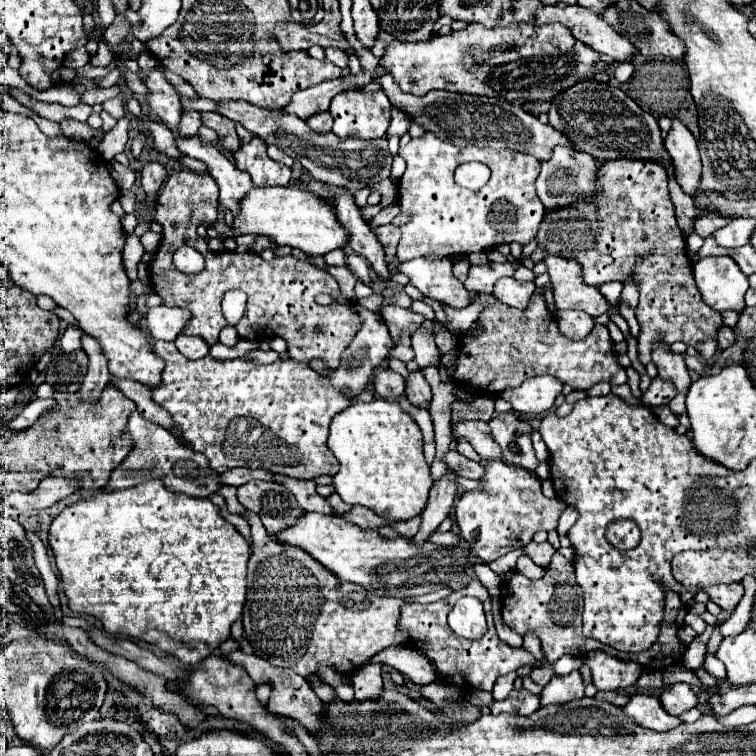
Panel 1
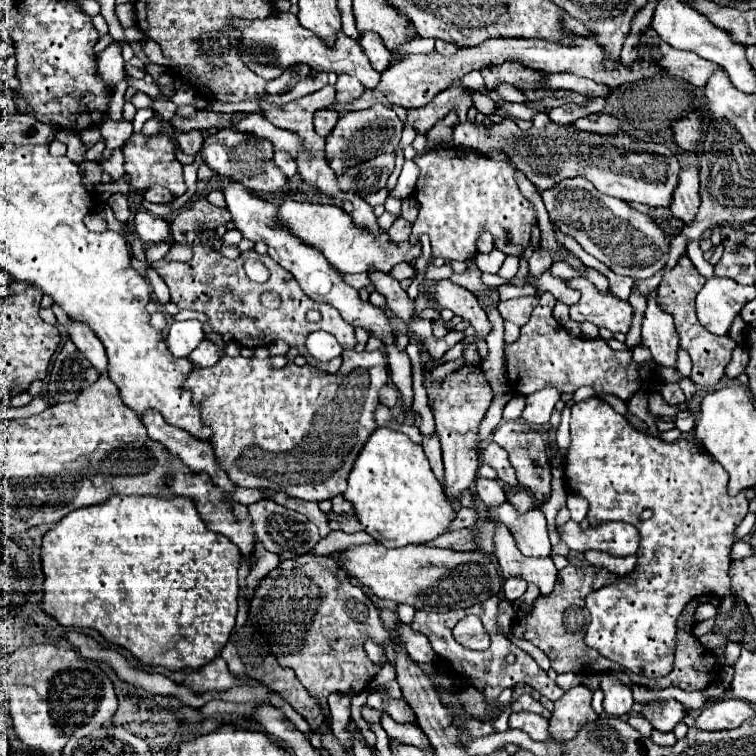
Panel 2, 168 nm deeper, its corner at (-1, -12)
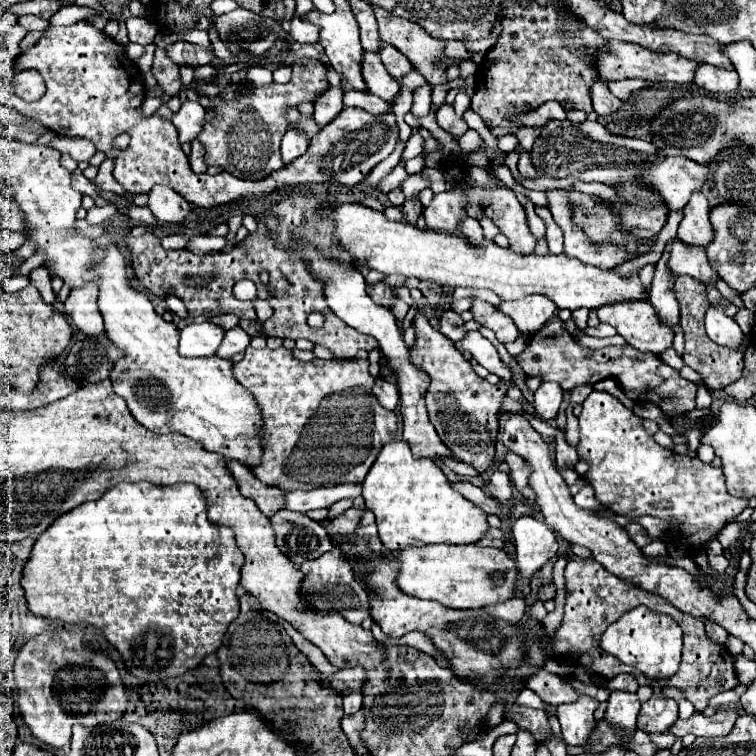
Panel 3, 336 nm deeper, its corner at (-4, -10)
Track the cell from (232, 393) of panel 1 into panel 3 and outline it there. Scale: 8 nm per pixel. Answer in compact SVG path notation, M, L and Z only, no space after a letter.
M246 348L240 362L232 362L234 378L256 398L262 412L262 460L258 466L248 466L248 470L264 484L276 486L280 490L314 490L320 486L336 486L344 482L360 484L364 482L380 446L394 440L398 418L392 410L380 406L372 394L376 378L368 372L368 360L320 360L300 362L286 348Z

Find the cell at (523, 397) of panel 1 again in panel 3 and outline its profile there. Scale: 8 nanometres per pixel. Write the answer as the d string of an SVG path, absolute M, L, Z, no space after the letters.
M542 382L534 394L534 416L554 420L562 402L562 388L556 382Z

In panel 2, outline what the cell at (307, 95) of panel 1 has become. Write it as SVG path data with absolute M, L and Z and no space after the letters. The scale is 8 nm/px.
M575 36L575 40L571 44L557 44L557 42L547 42L547 40L485 40L485 44L477 44L473 48L459 48L453 56L443 56L439 52L409 54L403 60L393 62L391 68L387 68L381 74L381 82L375 90L367 90L353 104L347 104L347 106L333 104L333 108L341 116L351 110L371 108L373 104L421 108L421 106L429 104L433 100L433 96L443 92L453 80L463 78L467 72L481 70L485 66L493 66L493 64L501 64L501 62L509 62L509 60L523 62L525 66L539 70L539 72L547 72L547 74L571 72L571 74L589 78L589 80L603 84L603 86L609 86L609 88L617 88L621 84L651 78L653 74L661 72L661 68L657 68L657 64L649 64L647 60L641 60L641 58L631 64L623 64L621 60L605 54L605 50L601 50L601 44L597 44L597 40L593 40L593 36L587 36L587 38Z

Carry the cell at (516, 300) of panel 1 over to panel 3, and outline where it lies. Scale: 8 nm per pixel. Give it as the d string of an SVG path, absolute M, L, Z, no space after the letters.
M532 294L522 300L502 302L498 306L498 310L502 310L506 316L510 316L522 334L530 336L536 330L540 330L540 326L544 326L544 322L554 314L556 304L550 298Z

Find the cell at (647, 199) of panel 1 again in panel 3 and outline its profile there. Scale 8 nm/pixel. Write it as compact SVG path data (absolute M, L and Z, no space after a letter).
M678 276L674 282L674 294L676 300L680 304L680 326L686 338L686 348L684 348L684 364L690 366L692 370L696 370L702 376L702 382L710 388L710 390L720 390L724 386L728 386L730 382L734 382L736 378L740 378L740 370L744 368L742 364L742 356L744 350L748 348L748 338L744 338L744 342L738 348L724 348L718 346L716 342L712 342L704 330L704 314L708 310L708 298L706 298L706 288L700 280L692 278L692 276Z

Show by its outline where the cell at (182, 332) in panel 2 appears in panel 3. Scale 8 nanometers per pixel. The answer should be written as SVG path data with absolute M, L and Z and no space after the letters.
M192 322L180 330L178 352L182 356L214 356L224 330L214 322Z

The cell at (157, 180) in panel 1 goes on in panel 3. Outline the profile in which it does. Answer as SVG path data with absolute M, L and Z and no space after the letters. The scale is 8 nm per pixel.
M156 184L148 196L148 208L162 222L180 222L192 210L192 206L178 192L170 190L170 186L164 184Z

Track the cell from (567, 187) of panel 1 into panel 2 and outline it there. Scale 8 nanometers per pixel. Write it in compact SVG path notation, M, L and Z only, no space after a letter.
M563 180L555 188L545 190L541 196L551 222L575 238L587 254L601 260L615 274L625 274L639 280L651 278L667 266L671 238L665 236L657 224L653 224L651 216L629 208L623 200L601 194L597 188L593 188L593 184L589 184L589 180Z

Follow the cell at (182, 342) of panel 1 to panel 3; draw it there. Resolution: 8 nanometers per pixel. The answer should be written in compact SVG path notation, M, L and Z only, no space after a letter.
M236 326L232 330L226 330L226 334L224 334L224 338L216 350L216 356L232 358L234 354L244 352L248 344L250 344L250 336L240 326Z

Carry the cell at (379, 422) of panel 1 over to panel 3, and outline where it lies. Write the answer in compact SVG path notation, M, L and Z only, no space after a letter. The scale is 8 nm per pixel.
M394 440L382 446L362 482L366 508L374 512L378 536L386 550L422 544L474 544L488 530L486 512L454 492L444 472L430 458L414 458L408 442Z

